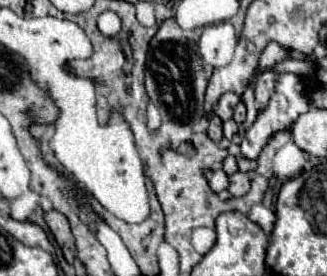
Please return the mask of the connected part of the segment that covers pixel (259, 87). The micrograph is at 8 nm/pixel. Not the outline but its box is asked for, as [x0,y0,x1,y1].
[254,71,274,105]

